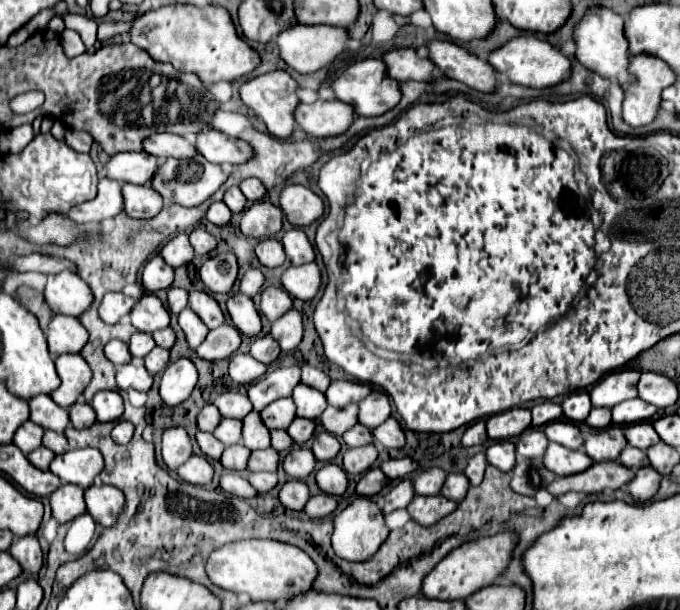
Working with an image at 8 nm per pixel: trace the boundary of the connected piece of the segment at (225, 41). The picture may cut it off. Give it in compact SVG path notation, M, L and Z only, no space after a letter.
M162 6L136 18L132 42L152 58L172 64L180 72L194 72L206 84L236 82L260 66L260 56L236 32L236 26L222 6Z

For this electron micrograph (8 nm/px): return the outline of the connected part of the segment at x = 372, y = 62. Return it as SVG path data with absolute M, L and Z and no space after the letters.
M366 58L366 60L354 62L352 66L348 66L344 74L340 74L340 78L334 82L332 88L336 92L336 98L352 104L358 116L382 116L384 112L392 110L402 98L400 82L388 76L386 64L382 58Z

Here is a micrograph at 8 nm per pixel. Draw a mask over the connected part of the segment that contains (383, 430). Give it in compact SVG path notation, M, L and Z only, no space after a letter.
M388 418L386 422L382 422L378 428L372 430L372 434L374 434L376 446L382 446L382 448L402 448L406 444L404 430L394 418Z

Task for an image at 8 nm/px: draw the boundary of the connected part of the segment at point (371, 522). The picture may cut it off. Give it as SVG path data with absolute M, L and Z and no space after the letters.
M356 498L350 502L336 518L334 518L334 534L332 534L332 548L334 552L350 562L364 562L376 554L382 542L388 538L390 530L384 524L382 510L370 498Z

